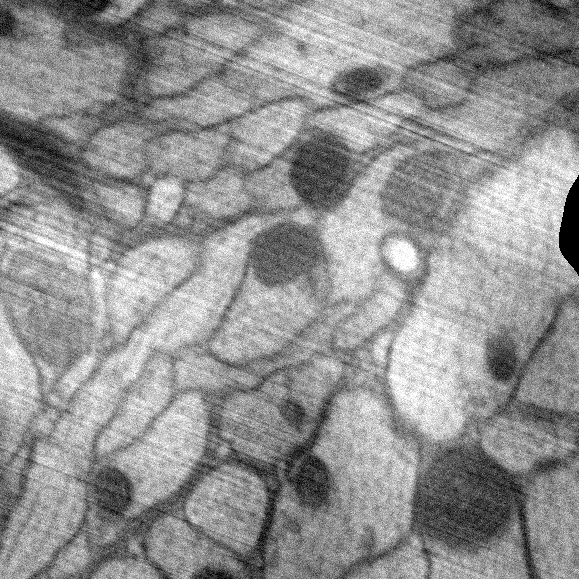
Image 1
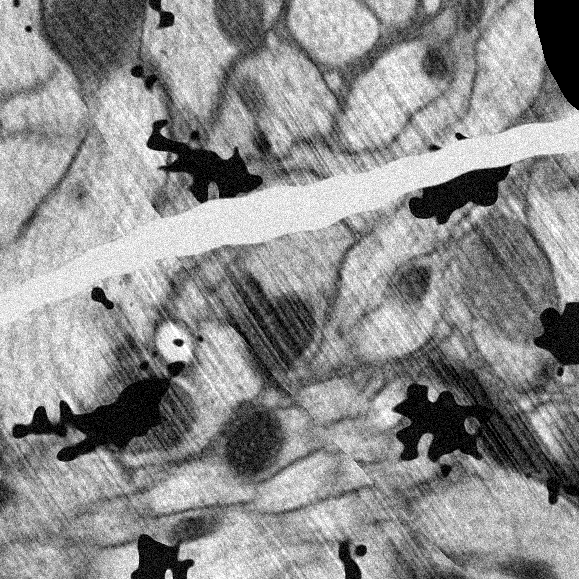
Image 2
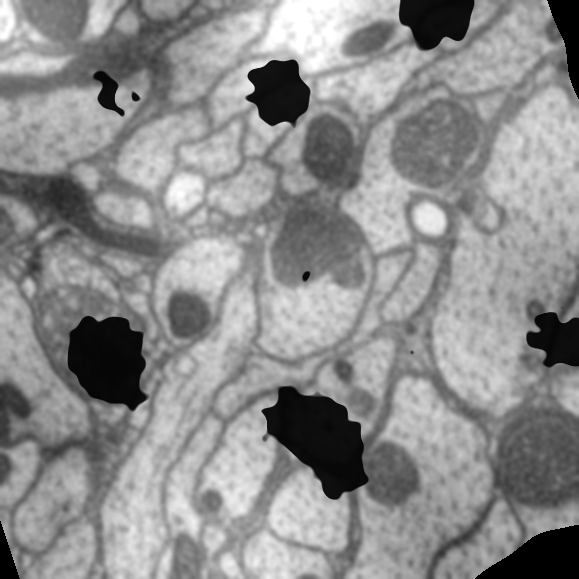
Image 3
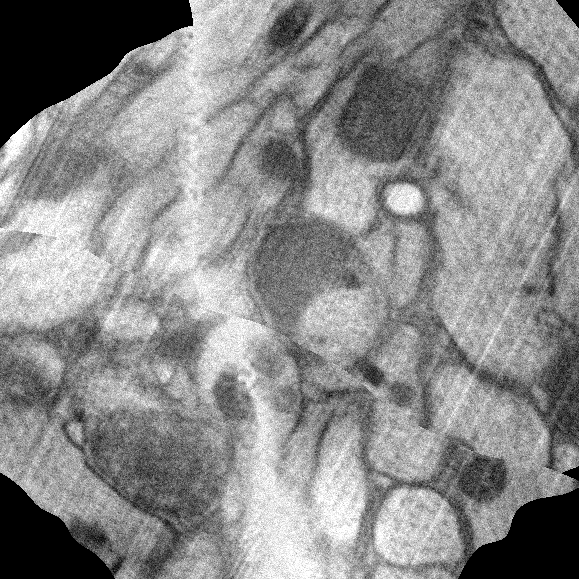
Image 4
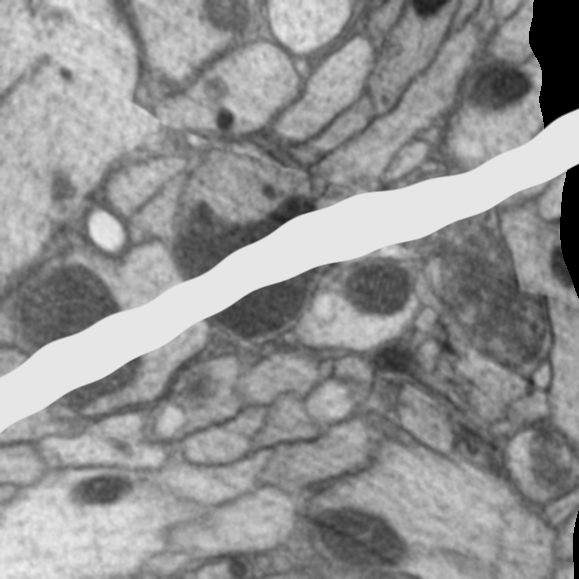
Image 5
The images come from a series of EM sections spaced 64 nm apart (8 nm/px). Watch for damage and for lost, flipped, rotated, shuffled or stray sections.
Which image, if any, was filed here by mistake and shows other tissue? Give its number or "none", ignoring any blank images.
none

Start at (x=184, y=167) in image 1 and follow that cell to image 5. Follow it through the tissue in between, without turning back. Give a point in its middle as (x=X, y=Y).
(x=287, y=421)

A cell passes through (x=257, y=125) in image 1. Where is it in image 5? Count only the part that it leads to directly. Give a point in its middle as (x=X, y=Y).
(x=228, y=442)

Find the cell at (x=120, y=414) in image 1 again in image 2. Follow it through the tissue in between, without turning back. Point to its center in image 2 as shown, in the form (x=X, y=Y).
(x=476, y=4)

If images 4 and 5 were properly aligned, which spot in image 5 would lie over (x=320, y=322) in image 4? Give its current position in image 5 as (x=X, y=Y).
(x=256, y=203)

